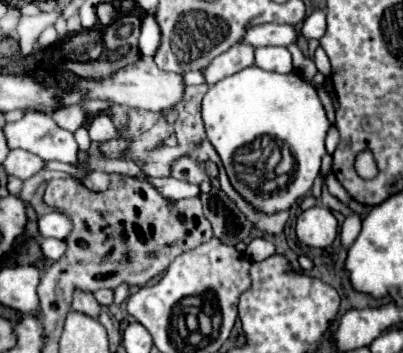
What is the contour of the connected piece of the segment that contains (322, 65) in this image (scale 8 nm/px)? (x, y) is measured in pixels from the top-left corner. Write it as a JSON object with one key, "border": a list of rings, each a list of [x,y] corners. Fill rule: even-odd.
{"border":[[[318,48],[318,50],[316,50],[314,62],[316,62],[318,72],[322,72],[322,74],[328,78],[328,76],[330,76],[330,62],[328,62],[328,56],[326,56],[326,52],[324,52],[322,48]]]}

